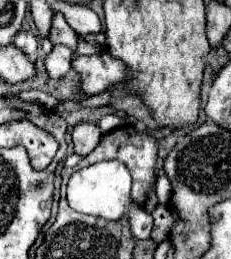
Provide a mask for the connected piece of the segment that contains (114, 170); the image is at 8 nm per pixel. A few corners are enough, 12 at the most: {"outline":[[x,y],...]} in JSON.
{"outline":[[119,160],[73,172],[67,202],[81,214],[129,216],[147,240],[153,218],[131,204],[131,174]]}

